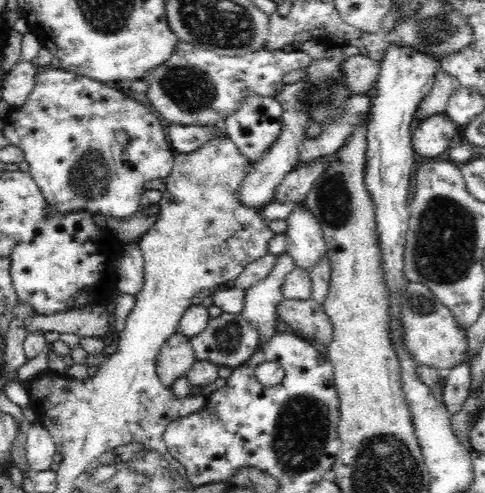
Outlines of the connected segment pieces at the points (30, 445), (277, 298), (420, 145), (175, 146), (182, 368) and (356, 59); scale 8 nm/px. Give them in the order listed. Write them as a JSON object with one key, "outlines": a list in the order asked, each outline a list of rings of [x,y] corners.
{"outlines":[[[[35,421],[27,430],[26,456],[31,472],[50,470],[58,452],[51,434],[42,423]]],[[[288,254],[278,256],[276,266],[267,277],[254,283],[244,294],[244,308],[241,312],[250,325],[254,325],[260,333],[261,344],[266,344],[274,334],[278,333],[276,304],[282,302],[282,283],[286,274],[296,268],[296,263]]],[[[445,113],[433,114],[419,121],[411,131],[413,149],[429,160],[449,150],[458,141],[458,125]]],[[[172,123],[168,126],[170,146],[176,153],[194,152],[212,136],[214,136],[212,127]]],[[[172,334],[157,354],[156,372],[162,385],[170,389],[172,383],[184,376],[197,361],[189,338],[184,334]]],[[[363,54],[353,55],[342,62],[342,77],[353,95],[365,93],[377,84],[380,72],[380,61]]]]}

